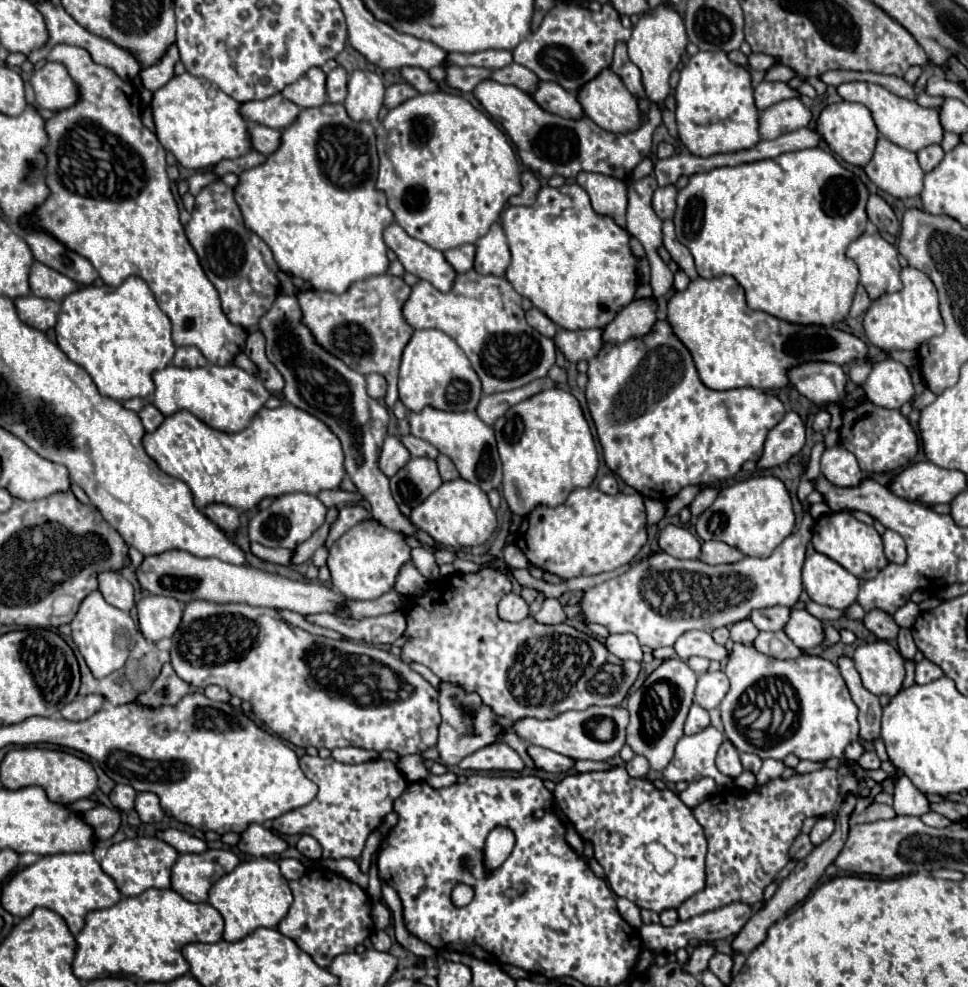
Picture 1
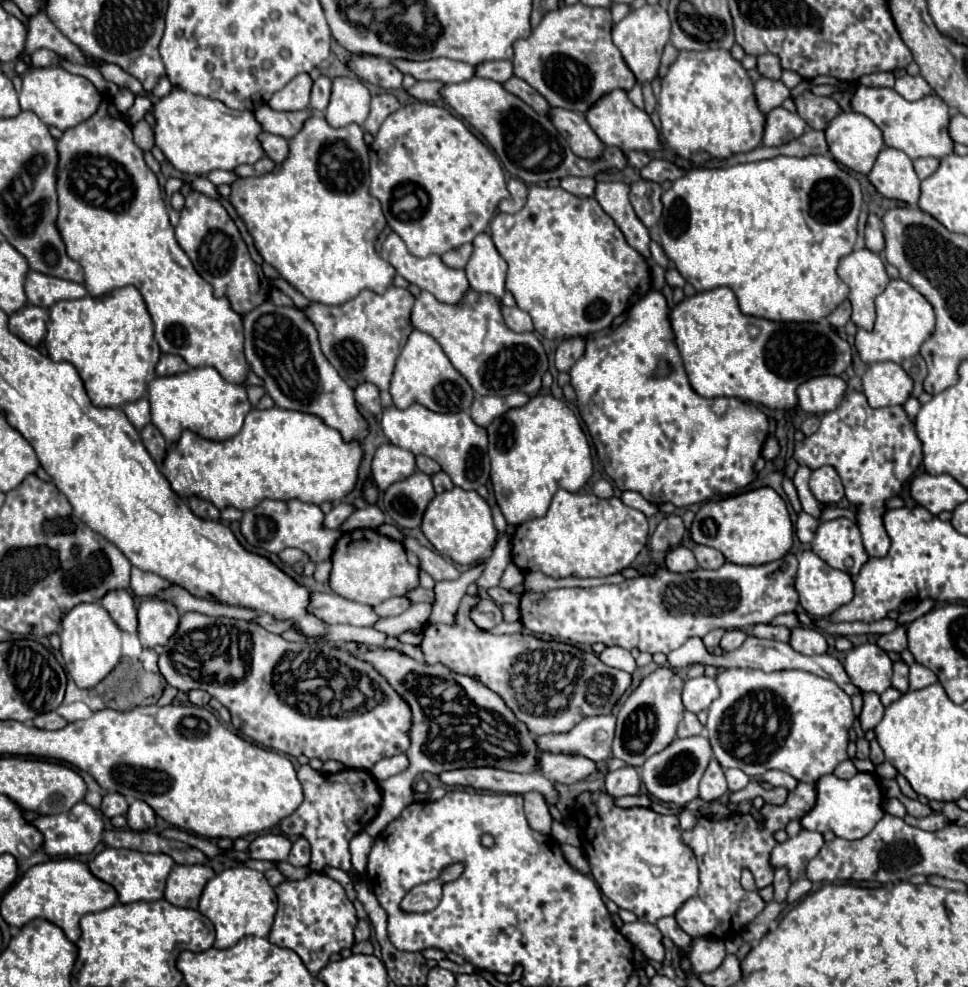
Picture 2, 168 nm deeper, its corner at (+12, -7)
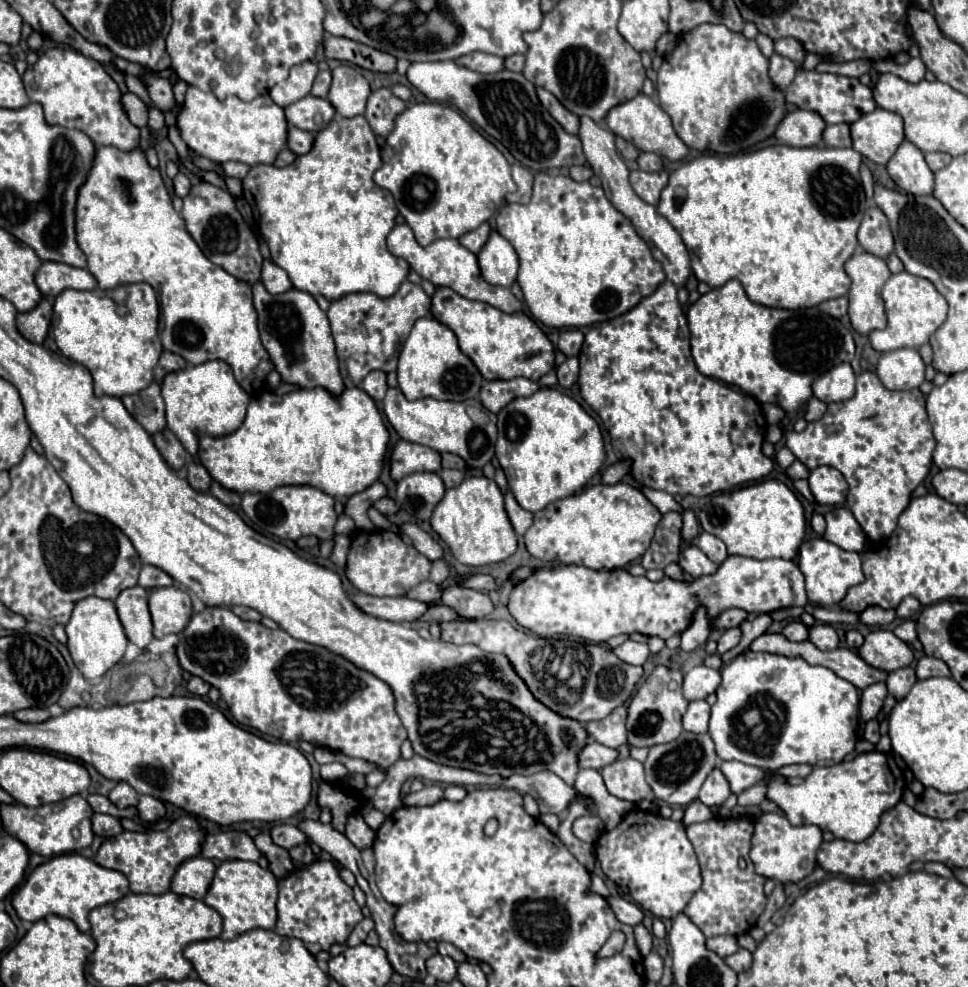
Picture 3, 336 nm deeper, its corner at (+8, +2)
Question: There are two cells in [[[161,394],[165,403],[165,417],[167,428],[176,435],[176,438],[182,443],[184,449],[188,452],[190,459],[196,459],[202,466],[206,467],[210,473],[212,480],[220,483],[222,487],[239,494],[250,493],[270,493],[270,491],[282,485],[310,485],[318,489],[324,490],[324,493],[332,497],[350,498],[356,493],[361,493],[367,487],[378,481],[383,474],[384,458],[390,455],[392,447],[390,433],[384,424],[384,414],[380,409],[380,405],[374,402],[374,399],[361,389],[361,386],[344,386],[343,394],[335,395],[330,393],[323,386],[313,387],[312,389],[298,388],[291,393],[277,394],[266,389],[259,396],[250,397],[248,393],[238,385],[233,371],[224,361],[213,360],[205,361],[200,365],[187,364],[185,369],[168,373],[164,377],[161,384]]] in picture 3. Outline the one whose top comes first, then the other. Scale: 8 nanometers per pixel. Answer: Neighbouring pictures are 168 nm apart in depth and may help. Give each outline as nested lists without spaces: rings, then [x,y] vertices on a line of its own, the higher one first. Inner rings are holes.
[[[220,360],[205,361],[200,365],[187,364],[181,371],[168,373],[161,384],[161,394],[167,428],[182,443],[190,459],[197,458],[201,435],[222,437],[239,429],[251,398],[238,385],[230,365]]]
[[[323,386],[298,388],[291,393],[277,394],[266,389],[250,398],[246,417],[239,429],[223,435],[201,435],[197,462],[206,467],[212,480],[239,494],[270,493],[282,485],[310,485],[332,497],[350,498],[378,481],[383,474],[384,458],[392,447],[390,433],[384,424],[380,405],[361,389],[344,386],[343,394],[330,393]]]

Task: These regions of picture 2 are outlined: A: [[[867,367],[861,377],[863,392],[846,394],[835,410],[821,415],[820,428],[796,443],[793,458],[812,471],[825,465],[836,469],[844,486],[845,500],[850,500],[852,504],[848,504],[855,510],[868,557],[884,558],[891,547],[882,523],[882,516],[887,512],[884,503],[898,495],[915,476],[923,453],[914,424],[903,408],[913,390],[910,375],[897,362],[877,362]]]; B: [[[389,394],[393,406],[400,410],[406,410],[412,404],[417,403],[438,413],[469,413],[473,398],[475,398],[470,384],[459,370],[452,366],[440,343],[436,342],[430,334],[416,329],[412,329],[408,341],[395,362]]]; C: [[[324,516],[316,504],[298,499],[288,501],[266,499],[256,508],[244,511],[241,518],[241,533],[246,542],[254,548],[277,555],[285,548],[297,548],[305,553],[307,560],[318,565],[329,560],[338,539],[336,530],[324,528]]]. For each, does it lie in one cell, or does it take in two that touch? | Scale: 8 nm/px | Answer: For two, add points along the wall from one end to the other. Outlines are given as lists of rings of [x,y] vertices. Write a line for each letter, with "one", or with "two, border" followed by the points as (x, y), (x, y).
A: two, border (863, 392), (867, 403), (872, 407), (902, 405)
B: one
C: one

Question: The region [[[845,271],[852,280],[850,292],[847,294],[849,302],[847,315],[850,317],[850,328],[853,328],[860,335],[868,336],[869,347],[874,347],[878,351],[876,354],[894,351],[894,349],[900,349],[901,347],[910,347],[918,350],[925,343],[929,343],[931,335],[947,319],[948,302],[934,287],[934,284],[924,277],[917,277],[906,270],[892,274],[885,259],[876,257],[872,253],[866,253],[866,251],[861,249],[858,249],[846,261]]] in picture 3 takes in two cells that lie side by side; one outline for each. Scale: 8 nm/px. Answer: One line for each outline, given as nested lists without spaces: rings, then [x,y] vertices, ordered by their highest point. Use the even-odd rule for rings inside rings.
[[[858,249],[857,252],[846,261],[845,271],[852,280],[850,292],[847,294],[849,302],[847,315],[850,317],[850,328],[853,328],[856,333],[868,337],[872,331],[885,329],[887,325],[887,315],[881,292],[882,287],[884,287],[886,281],[888,281],[892,275],[890,268],[888,268],[886,264],[886,260]]]
[[[903,270],[901,273],[892,274],[882,287],[882,300],[887,315],[885,329],[872,331],[868,338],[869,347],[874,347],[876,354],[894,351],[901,347],[917,349],[929,343],[929,339],[947,319],[948,302],[934,287],[931,281],[924,277],[917,277]]]

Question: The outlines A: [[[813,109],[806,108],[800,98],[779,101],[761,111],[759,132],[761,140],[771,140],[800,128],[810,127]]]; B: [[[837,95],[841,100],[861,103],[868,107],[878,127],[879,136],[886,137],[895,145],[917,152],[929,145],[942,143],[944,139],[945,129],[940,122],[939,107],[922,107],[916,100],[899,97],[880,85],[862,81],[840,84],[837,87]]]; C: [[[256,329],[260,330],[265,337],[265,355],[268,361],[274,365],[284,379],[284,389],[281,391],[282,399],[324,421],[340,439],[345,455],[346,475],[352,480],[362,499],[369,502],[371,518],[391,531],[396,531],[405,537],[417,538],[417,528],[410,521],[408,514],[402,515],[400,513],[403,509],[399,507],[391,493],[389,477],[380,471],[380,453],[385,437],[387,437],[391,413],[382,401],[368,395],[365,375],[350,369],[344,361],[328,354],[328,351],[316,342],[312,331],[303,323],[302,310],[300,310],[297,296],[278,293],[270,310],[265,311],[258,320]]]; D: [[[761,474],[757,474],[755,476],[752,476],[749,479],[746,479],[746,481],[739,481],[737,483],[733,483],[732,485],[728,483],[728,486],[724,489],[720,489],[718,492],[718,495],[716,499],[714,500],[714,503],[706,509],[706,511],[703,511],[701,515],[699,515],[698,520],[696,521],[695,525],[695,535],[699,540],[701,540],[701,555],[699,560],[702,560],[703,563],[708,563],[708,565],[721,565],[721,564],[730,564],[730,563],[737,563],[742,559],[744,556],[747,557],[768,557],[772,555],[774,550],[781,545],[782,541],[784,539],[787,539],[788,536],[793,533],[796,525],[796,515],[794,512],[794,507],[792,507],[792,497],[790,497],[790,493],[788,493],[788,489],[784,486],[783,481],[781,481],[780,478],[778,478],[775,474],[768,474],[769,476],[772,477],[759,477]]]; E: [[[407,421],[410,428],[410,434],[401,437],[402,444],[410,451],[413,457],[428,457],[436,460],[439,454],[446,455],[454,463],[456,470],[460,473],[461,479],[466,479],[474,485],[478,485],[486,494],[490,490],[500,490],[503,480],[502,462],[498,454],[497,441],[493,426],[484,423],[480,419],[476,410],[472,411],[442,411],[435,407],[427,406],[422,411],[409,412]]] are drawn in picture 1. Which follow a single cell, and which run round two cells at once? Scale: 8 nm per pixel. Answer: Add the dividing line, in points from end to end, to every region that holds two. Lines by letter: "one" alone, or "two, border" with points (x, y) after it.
A: one
B: one
C: one
D: two, border (702, 541), (709, 539), (721, 540), (734, 546), (744, 555)
E: two, border (410, 434), (427, 440), (439, 453)

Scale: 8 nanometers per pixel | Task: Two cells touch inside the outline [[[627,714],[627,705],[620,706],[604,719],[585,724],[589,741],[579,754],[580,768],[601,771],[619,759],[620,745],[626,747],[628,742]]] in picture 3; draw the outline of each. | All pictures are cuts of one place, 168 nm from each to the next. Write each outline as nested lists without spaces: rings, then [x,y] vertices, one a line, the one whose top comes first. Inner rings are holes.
[[[627,705],[620,706],[610,715],[599,721],[591,721],[585,724],[589,738],[595,739],[605,747],[622,749],[628,742],[626,727]]]
[[[593,738],[579,754],[580,768],[595,769],[601,771],[606,765],[616,762],[621,756],[620,749],[605,747]]]

